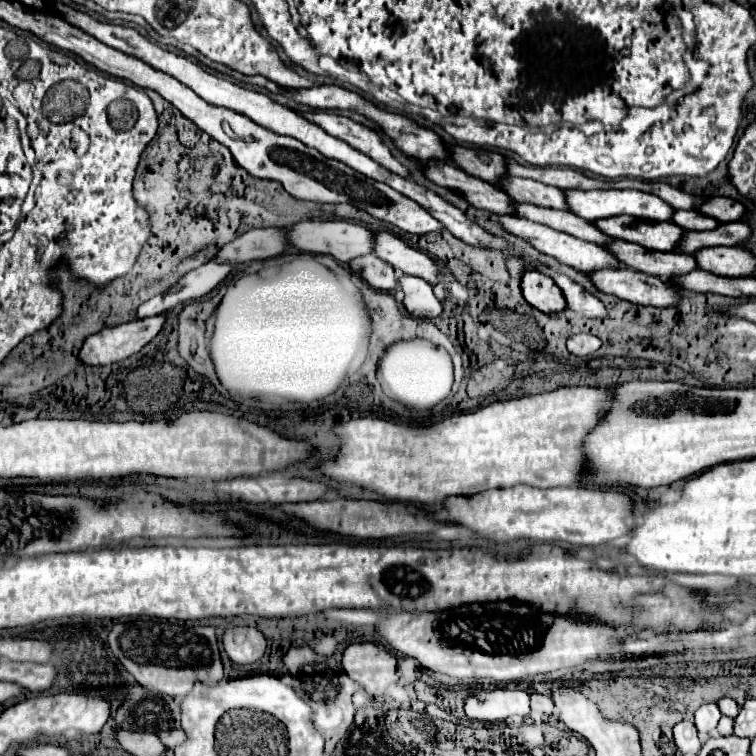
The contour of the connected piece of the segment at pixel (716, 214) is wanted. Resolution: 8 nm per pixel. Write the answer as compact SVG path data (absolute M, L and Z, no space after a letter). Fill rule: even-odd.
M706 198L706 202L702 202L702 206L696 208L698 212L718 220L718 222L732 222L732 220L740 220L740 216L746 212L746 208L730 198Z

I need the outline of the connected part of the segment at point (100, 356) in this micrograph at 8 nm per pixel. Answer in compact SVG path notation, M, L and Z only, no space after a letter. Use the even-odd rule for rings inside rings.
M164 316L132 320L120 326L102 328L88 336L80 350L80 362L86 366L106 366L130 358L144 348L162 328Z

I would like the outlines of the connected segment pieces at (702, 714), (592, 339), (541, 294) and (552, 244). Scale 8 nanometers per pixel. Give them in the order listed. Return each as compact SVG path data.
M704 704L696 710L694 714L694 724L698 728L700 734L714 734L716 732L716 724L720 720L720 710L716 704Z
M576 334L568 338L568 350L574 356L588 356L600 348L600 340L592 334Z
M526 272L522 278L522 292L526 302L544 314L562 314L566 310L562 290L554 284L552 278L544 274Z
M488 214L488 216L490 216L490 220L498 222L508 234L526 240L526 242L528 242L532 248L536 248L540 254L552 256L552 258L556 258L558 262L564 262L564 264L576 268L578 272L592 272L592 270L610 268L610 266L612 266L612 268L614 268L614 266L620 268L620 264L614 262L614 258L612 258L606 250L602 250L600 246L590 244L590 242L586 242L586 240L578 240L578 238L574 238L574 236L570 236L570 234L562 234L562 232L558 232L558 230L546 228L546 226L542 226L542 224L534 224L534 222L530 222L530 220L522 220L522 218L516 218L516 216L498 216L498 214Z

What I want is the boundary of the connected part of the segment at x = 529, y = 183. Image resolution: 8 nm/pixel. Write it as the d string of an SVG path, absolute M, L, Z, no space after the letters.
M506 176L506 180L502 180L502 184L498 188L504 190L516 202L530 202L530 204L538 204L544 208L568 210L562 190L558 190L554 186L546 186L536 180Z

